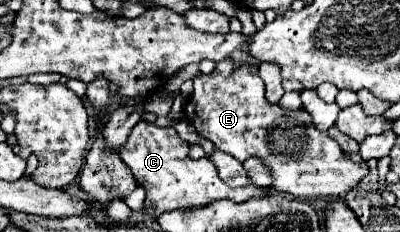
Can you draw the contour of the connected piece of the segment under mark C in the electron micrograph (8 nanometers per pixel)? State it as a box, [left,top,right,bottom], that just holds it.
[121,122,271,216]

